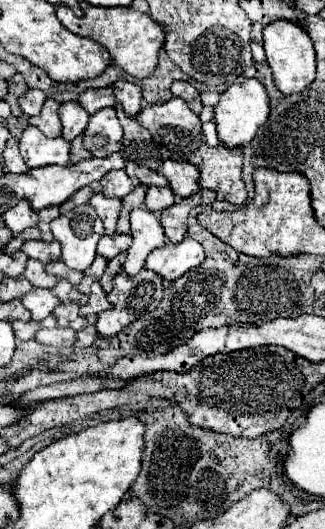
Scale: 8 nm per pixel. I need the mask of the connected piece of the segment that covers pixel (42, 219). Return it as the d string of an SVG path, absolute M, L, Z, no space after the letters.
M51 206L51 208L43 208L41 212L39 212L39 228L41 228L41 232L43 232L43 240L45 242L51 242L53 240L53 232L51 232L51 228L49 228L49 224L51 224L51 220L53 218L57 218L59 216L59 206Z

